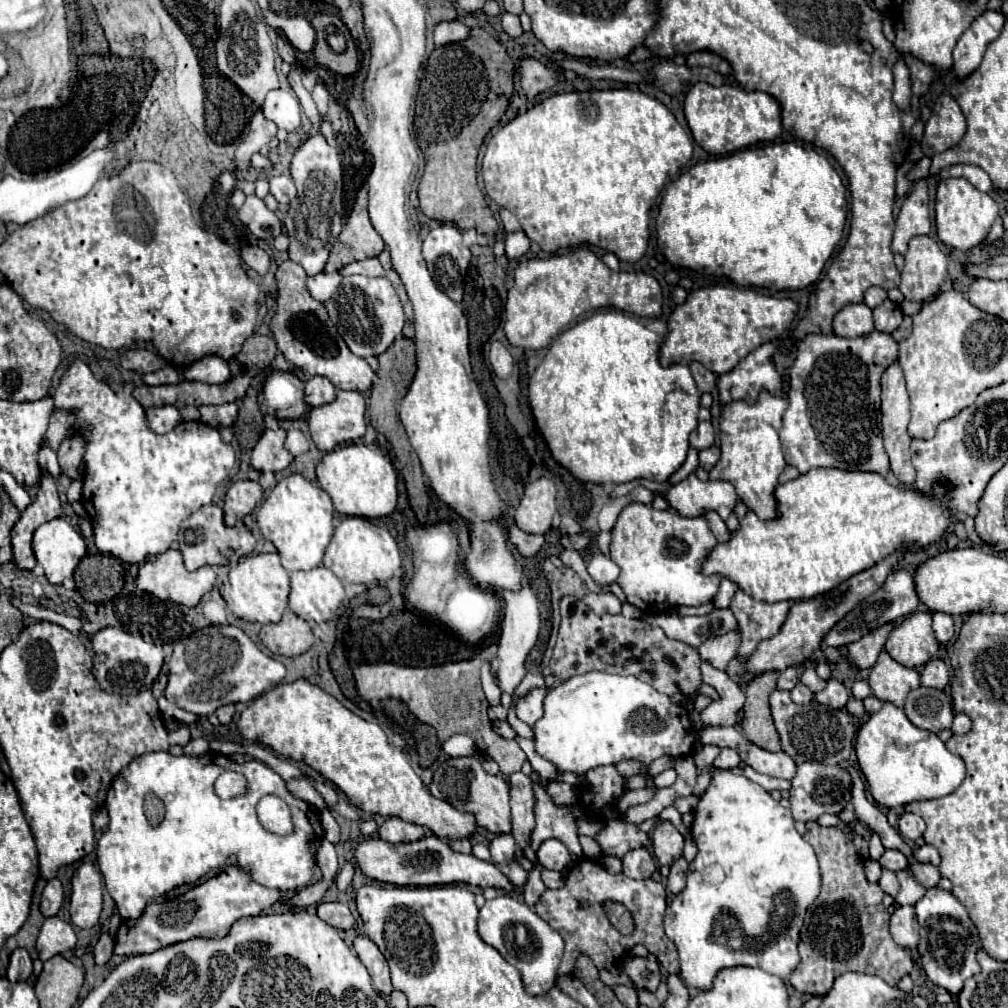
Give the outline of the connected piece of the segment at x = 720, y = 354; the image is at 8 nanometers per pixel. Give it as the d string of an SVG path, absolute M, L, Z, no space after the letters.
M710 286L690 292L686 302L668 316L668 334L660 346L660 364L700 362L714 374L730 372L746 354L764 344L768 328L774 338L782 336L794 320L798 306L792 300L764 296L752 288Z

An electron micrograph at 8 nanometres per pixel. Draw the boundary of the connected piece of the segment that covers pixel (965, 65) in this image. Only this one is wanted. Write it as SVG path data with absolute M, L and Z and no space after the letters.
M984 12L974 24L962 34L954 48L954 76L966 78L976 70L976 62L982 60L986 46L998 38L1004 26L1004 16L1000 12Z

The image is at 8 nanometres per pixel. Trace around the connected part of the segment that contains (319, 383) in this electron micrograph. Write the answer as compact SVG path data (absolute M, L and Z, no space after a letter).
M314 376L306 382L306 402L314 406L330 404L336 400L336 388L334 384L324 376Z

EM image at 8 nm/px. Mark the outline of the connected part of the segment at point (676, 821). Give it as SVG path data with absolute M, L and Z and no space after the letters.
M669 806L658 815L660 820L669 820L674 824L674 826L678 829L678 831L685 836L688 833L688 828L682 822L682 815L678 812L678 810Z

